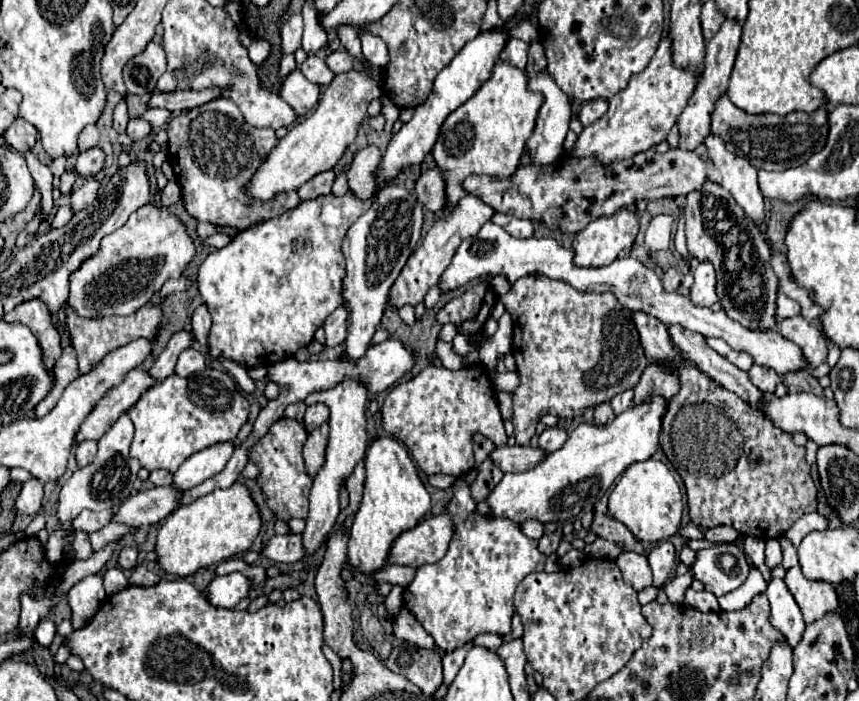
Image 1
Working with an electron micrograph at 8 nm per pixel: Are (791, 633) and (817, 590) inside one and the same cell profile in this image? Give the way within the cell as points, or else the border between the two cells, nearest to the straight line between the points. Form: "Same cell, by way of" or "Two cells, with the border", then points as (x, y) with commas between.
Two cells, with the border (784, 579), (797, 605), (799, 605), (806, 625)

